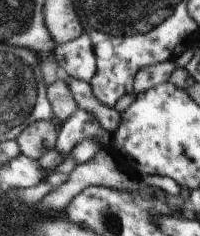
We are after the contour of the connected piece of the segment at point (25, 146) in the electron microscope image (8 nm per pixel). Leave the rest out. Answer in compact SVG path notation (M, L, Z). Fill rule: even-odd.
M37 121L25 127L25 131L17 136L16 141L23 155L29 159L41 160L47 152L56 147L57 129L53 121Z

